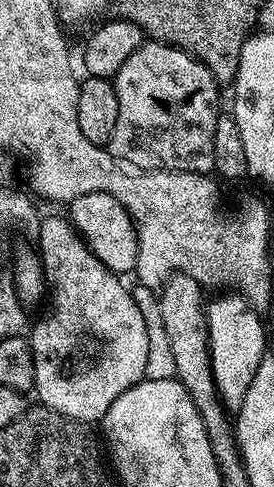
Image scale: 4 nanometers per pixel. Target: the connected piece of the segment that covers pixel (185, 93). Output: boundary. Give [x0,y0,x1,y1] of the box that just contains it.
[108,41,220,175]

